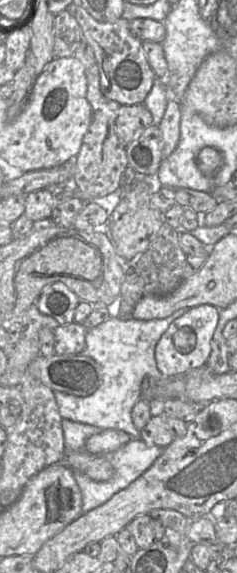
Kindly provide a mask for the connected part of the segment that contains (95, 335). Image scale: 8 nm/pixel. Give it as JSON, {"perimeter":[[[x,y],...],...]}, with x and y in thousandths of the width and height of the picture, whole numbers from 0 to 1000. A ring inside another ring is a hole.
{"perimeter":[[[764,538],[692,557],[511,558],[494,553],[460,553],[414,569],[371,574],[346,616],[422,639],[422,670],[388,688],[359,693],[228,682],[262,731],[418,745],[430,750],[511,750],[557,766],[586,766],[591,750],[561,740],[553,717],[570,703],[599,695],[599,667],[608,660],[629,660],[637,672],[688,660],[654,630],[658,600],[713,567],[793,539],[802,538]]]}

